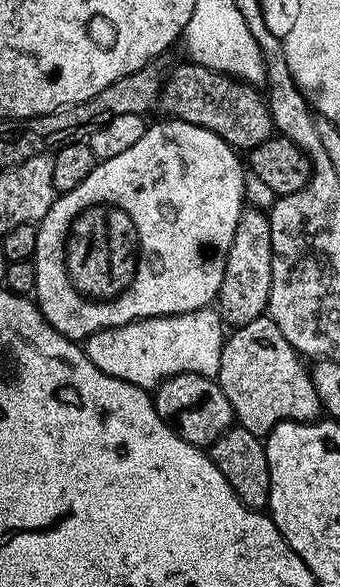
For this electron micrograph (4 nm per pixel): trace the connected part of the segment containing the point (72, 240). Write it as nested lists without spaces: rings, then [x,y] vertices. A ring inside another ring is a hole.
[[[163,118],[160,121],[160,124],[152,123],[148,126],[145,134],[141,134],[141,138],[130,150],[125,150],[125,154],[117,154],[117,158],[98,161],[93,174],[89,174],[89,178],[85,178],[81,186],[73,186],[73,190],[56,195],[53,206],[37,225],[39,233],[33,257],[35,265],[33,296],[41,314],[46,316],[53,328],[76,342],[86,341],[87,337],[94,332],[125,326],[150,316],[176,316],[198,308],[206,308],[219,295],[219,287],[227,265],[227,255],[233,246],[233,238],[237,230],[237,222],[245,211],[247,176],[244,161],[240,157],[240,161],[235,157],[238,156],[236,149],[226,144],[216,132],[174,118]]]

